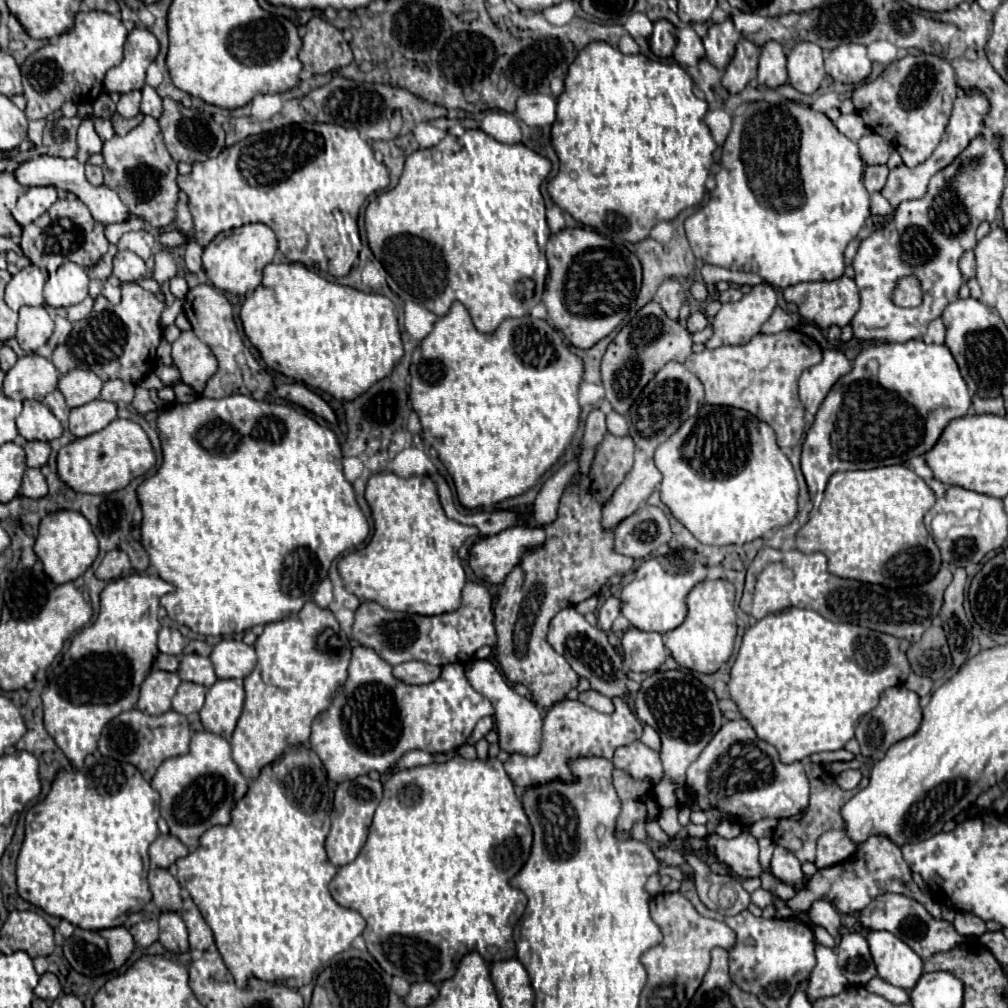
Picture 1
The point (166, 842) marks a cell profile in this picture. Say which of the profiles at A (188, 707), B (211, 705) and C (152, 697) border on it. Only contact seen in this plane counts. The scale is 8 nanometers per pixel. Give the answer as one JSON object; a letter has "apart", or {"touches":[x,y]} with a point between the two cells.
{"A":"apart","B":"apart","C":"apart"}

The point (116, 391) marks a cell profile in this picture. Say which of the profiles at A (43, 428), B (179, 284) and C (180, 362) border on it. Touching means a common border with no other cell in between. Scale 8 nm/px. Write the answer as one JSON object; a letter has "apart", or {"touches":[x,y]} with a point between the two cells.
{"A":"apart","B":"apart","C":"apart"}

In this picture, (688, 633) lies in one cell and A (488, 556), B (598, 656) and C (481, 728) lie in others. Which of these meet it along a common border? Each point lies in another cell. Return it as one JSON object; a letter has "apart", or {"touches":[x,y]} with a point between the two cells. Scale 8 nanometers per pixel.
{"A":"apart","B":"apart","C":"apart"}

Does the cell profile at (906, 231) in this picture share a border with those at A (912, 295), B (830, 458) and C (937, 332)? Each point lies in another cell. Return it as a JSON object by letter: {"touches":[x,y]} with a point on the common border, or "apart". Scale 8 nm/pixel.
{"A":{"touches":[920,288]},"B":{"touches":[896,341]},"C":{"touches":[929,324]}}

